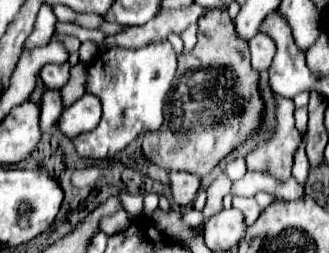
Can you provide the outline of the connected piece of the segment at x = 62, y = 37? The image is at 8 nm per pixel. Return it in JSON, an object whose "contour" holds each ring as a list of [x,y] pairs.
{"contour":[[[53,34],[53,38],[51,38],[51,40],[57,40],[57,42],[63,42],[69,54],[77,52],[77,50],[79,50],[79,46],[81,46],[81,42],[79,42],[77,38],[73,38],[73,36],[67,36],[67,34]]]}

